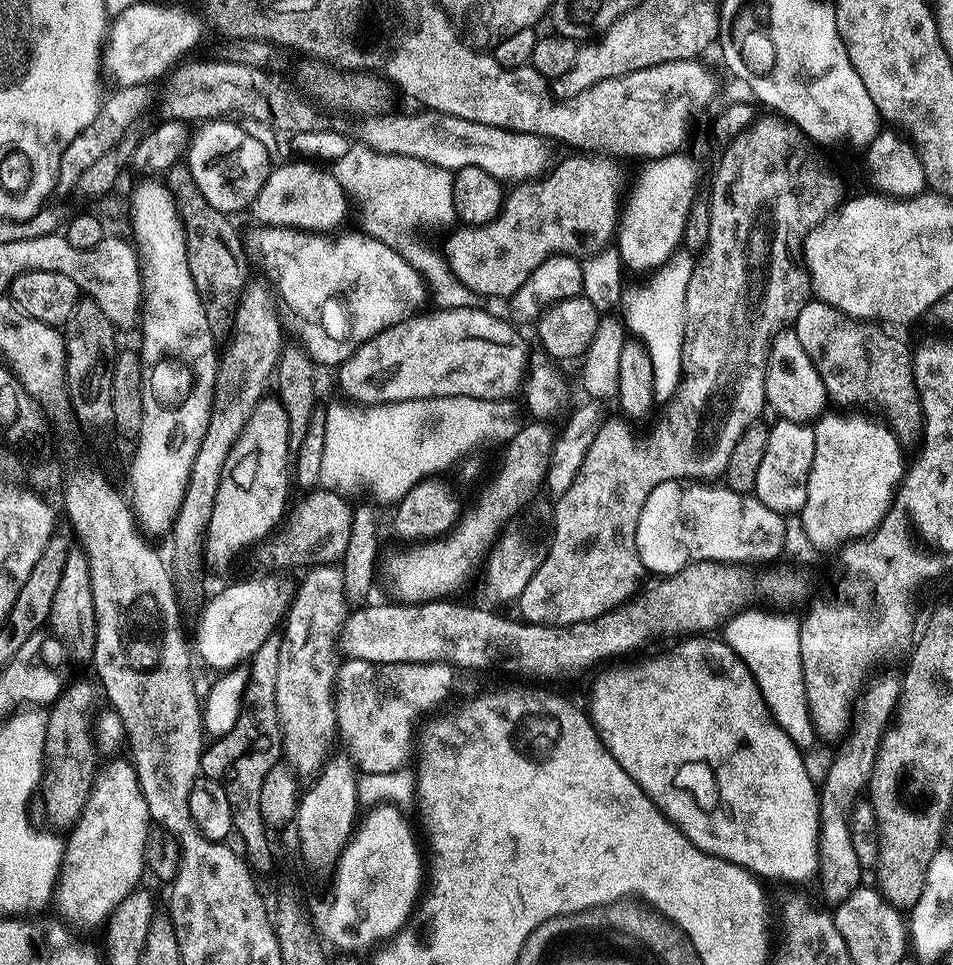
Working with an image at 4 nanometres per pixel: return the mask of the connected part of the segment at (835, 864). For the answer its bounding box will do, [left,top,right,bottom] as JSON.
[816,679,900,906]

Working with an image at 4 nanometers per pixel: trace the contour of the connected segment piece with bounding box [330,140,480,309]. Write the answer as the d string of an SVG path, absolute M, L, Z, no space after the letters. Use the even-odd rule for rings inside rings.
M358 140L351 143L347 152L335 161L330 168L332 176L343 188L345 196L358 210L358 216L362 225L361 229L365 235L380 240L384 245L390 246L415 272L427 282L430 300L437 309L460 309L477 307L480 297L477 292L472 291L461 283L459 276L452 271L449 261L440 254L439 250L430 243L426 234L428 230L442 230L457 221L454 210L453 178L455 173L432 161L418 156L390 155L388 152L378 152L373 147Z

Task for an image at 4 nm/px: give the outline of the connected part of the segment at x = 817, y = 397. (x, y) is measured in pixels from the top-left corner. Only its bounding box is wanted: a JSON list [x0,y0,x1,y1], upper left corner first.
[764,330,828,425]

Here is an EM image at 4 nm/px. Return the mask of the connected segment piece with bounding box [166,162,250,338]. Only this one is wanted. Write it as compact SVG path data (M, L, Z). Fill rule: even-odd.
M181 162L169 168L166 183L175 198L176 208L180 211L180 220L184 223L190 274L194 274L194 286L204 303L206 322L210 322L210 334L217 338L231 337L236 325L240 299L250 284L250 256L246 251L245 241L236 233L235 226L228 221L231 220L229 213L214 210L214 206L206 202L187 163Z

